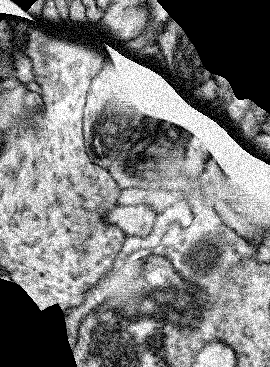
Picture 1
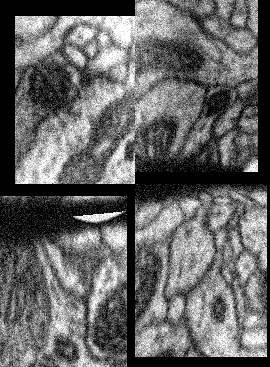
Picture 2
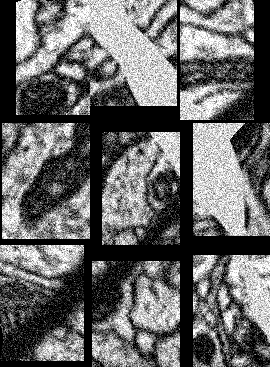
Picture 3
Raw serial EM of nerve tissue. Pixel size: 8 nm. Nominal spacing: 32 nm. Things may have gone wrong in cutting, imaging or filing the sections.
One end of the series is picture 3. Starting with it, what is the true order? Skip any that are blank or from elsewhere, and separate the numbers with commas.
3, 2, 1

